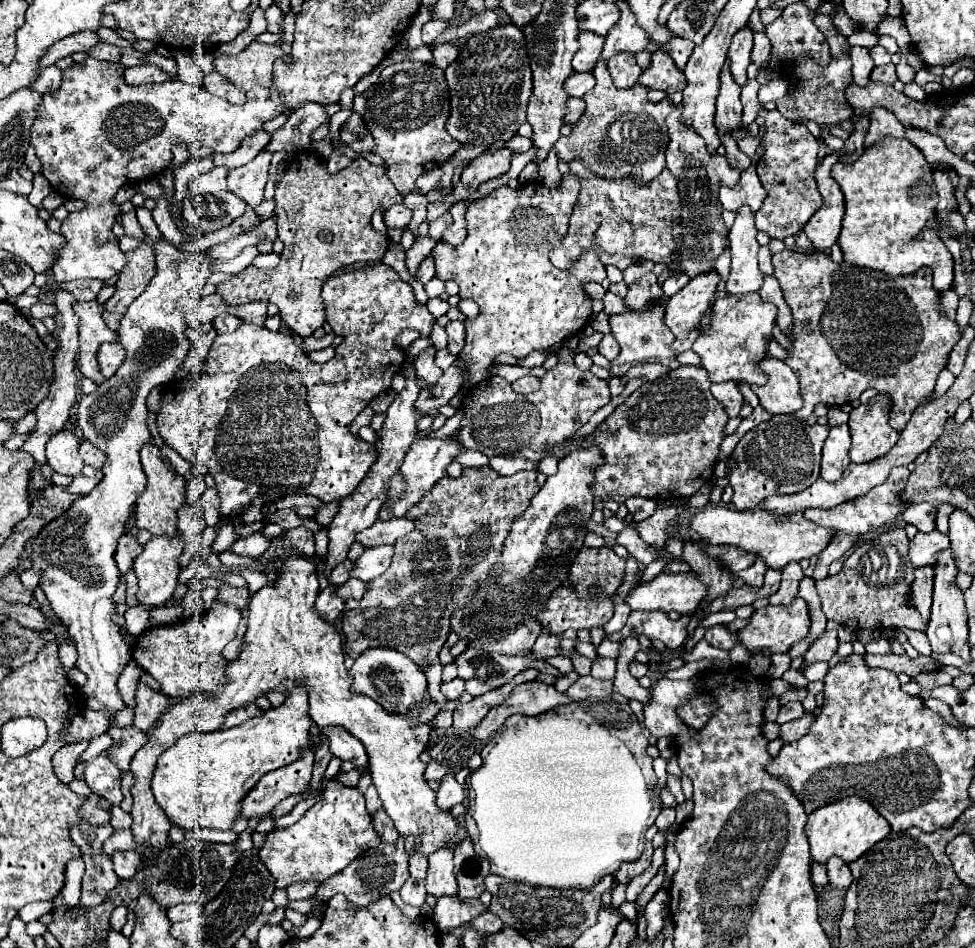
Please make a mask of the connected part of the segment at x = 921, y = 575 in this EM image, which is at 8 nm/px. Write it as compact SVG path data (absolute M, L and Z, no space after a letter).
M933 565L917 567L915 581L911 587L911 605L929 619L931 613L931 593L933 593Z

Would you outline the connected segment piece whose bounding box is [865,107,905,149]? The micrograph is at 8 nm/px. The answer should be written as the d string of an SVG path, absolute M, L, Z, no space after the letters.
M875 107L871 113L871 125L865 137L865 147L873 147L873 143L885 139L885 137L895 137L895 139L903 139L905 137L905 127L901 125L901 121L897 121L897 117L893 117L893 113L889 113L887 109Z

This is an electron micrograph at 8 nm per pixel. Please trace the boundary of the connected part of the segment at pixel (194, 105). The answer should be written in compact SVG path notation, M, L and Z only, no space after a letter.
M87 57L81 63L73 63L63 71L61 87L53 93L43 95L41 109L37 109L37 121L33 121L31 143L37 145L37 157L43 165L41 173L47 177L47 181L57 193L83 199L87 203L85 209L77 213L77 217L75 213L71 213L61 223L61 235L67 239L67 245L59 251L57 261L51 269L57 283L75 279L105 281L125 267L125 253L119 249L117 237L111 231L115 217L119 215L119 209L113 207L113 197L123 185L131 181L143 181L159 175L173 159L173 145L198 141L213 151L231 153L247 135L253 135L255 131L263 129L265 121L283 111L281 97L263 85L255 85L245 105L237 107L221 97L211 95L205 87L193 87L181 81L129 85L125 83L123 73L125 67L121 63L97 61L93 57Z

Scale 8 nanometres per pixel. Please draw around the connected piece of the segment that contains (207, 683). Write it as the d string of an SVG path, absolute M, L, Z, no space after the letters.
M215 601L213 607L195 621L183 621L183 623L177 623L177 625L161 625L161 627L153 627L147 633L143 633L137 639L139 645L131 647L133 659L137 661L137 665L141 669L145 669L145 671L149 671L153 675L153 679L161 685L163 695L189 697L193 693L205 693L205 695L221 693L221 687L225 687L225 665L227 665L221 651L223 651L223 647L227 643L231 643L235 639L241 619L243 619L241 609L237 609L235 605Z

